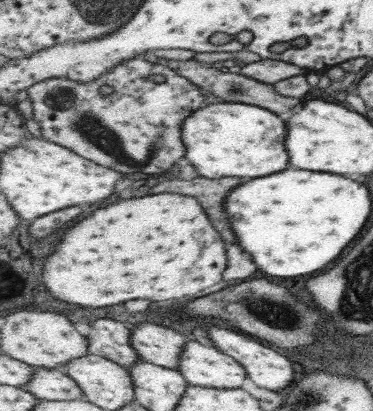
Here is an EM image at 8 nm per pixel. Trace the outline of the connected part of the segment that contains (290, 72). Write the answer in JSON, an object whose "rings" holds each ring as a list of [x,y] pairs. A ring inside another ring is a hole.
{"rings":[[[262,59],[259,62],[247,64],[240,69],[241,74],[268,84],[279,83],[295,77],[295,75],[307,75],[308,72],[312,71],[293,63],[275,59]]]}

